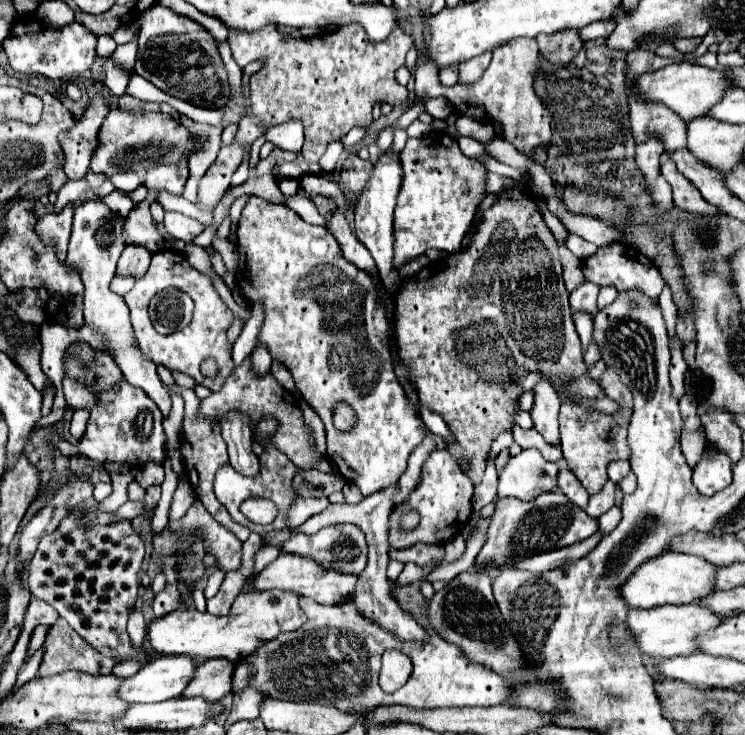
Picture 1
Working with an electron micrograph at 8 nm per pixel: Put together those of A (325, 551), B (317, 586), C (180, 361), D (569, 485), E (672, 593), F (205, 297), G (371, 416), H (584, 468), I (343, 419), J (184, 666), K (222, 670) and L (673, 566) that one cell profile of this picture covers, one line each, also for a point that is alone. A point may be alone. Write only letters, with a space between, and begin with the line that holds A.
A
B
C F
D
E L
G
H
I
J
K

